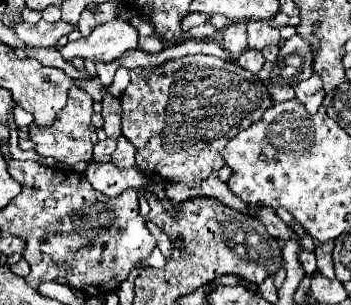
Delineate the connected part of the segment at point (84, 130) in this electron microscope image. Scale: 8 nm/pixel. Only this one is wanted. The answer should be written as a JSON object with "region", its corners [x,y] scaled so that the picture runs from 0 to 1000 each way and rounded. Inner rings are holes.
{"region":[[[208,279],[197,292],[197,325],[191,344],[162,370],[162,390],[151,397],[145,416],[105,416],[88,403],[83,416],[83,456],[100,469],[100,495],[117,515],[151,515],[185,541],[214,541],[225,528],[259,528],[265,515],[265,469],[259,469],[259,377],[265,377],[265,325]]]}

